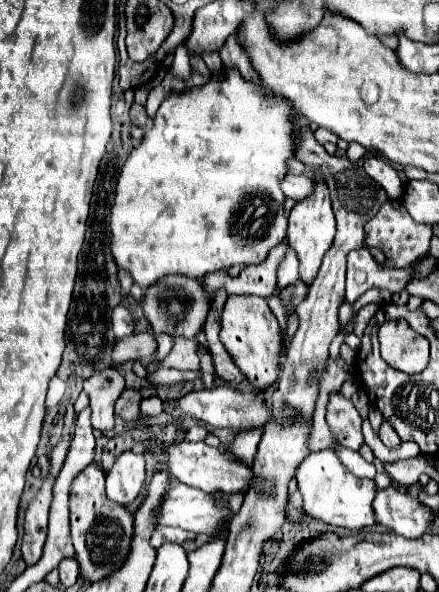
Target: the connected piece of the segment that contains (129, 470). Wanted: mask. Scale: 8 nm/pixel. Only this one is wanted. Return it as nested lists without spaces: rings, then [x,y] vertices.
[[[125,451],[117,457],[113,469],[107,473],[107,495],[115,503],[129,505],[145,483],[145,457],[141,453]]]

